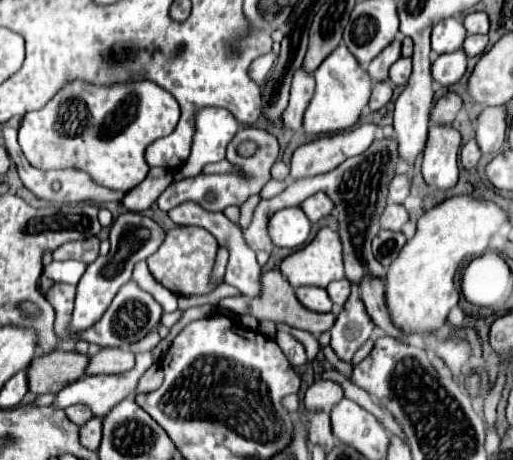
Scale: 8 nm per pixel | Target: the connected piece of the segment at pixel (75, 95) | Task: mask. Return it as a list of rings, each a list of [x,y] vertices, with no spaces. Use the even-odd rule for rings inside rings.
[[[83,81],[67,83],[63,91],[59,91],[49,105],[35,113],[27,113],[19,125],[19,145],[27,157],[27,161],[43,171],[49,169],[69,169],[75,167],[85,171],[97,185],[113,189],[113,191],[131,191],[139,185],[149,173],[149,165],[145,163],[145,149],[155,139],[169,135],[179,121],[179,103],[175,97],[161,89],[157,83],[139,81],[125,83],[115,87],[95,87]]]

